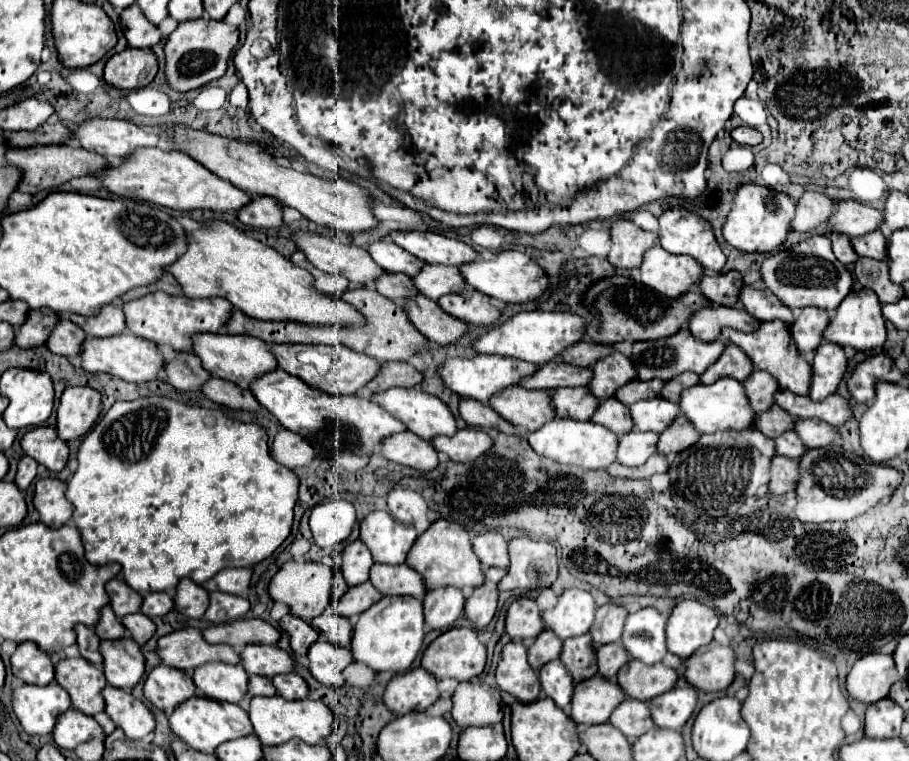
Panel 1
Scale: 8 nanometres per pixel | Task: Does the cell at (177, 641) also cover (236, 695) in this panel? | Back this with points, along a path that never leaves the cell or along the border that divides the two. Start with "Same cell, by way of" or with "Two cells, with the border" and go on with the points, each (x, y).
Two cells, with the border (192, 674), (192, 672), (196, 668), (198, 668), (198, 666), (203, 666), (208, 662), (225, 662), (226, 664), (240, 663)

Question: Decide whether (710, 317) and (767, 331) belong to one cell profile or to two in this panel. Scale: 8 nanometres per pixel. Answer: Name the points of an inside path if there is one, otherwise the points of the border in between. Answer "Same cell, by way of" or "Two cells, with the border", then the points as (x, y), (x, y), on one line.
Two cells, with the border (721, 338), (722, 330), (725, 327), (733, 328), (748, 333), (753, 332), (754, 330), (756, 330), (756, 328), (758, 328), (759, 321)

